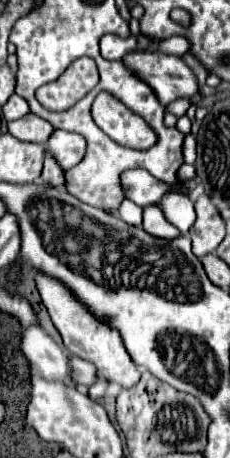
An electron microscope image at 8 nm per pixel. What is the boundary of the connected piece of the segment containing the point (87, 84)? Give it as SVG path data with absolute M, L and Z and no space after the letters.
M83 56L75 60L73 66L67 68L59 80L41 86L37 90L37 100L49 110L67 110L98 82L99 73L94 60Z

